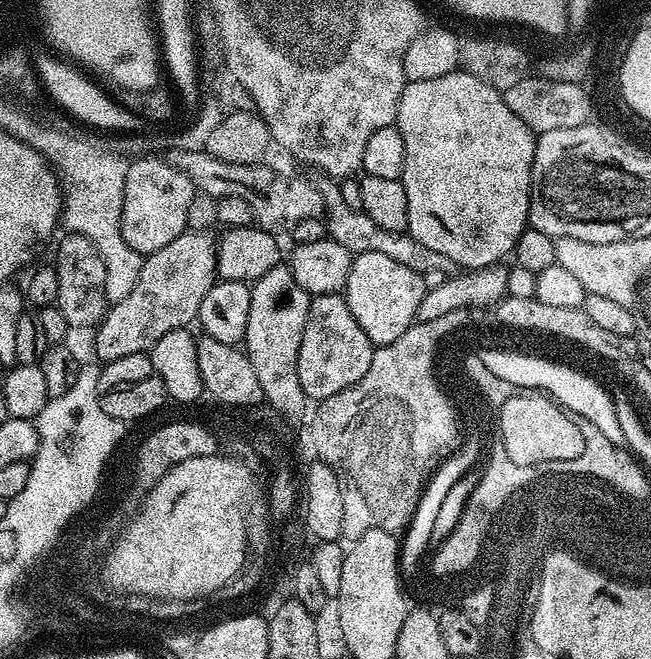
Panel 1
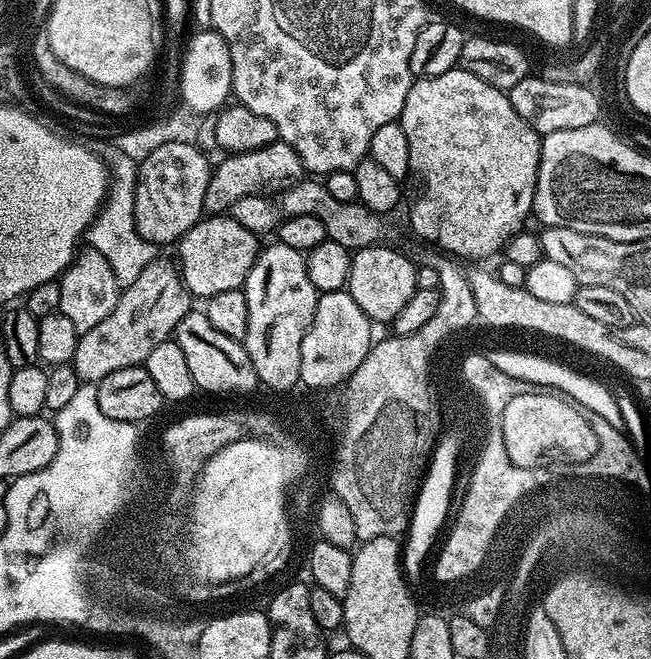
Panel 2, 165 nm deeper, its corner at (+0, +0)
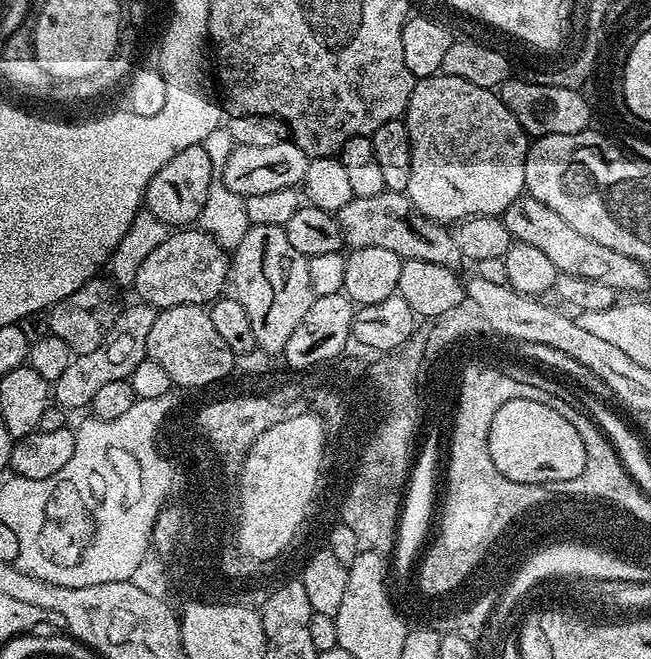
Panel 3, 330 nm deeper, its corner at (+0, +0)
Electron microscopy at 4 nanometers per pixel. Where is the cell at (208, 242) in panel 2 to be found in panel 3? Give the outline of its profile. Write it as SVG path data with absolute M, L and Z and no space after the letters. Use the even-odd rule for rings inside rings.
M188 226L169 234L166 242L146 258L134 288L140 291L143 303L163 310L179 304L211 305L225 291L224 283L227 285L229 280L230 256L226 249L210 233Z

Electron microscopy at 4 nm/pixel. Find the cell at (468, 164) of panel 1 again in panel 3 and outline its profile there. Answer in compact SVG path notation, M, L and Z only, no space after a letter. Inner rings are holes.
M437 74L417 79L408 99L406 123L410 134L410 182L406 195L426 218L445 226L475 216L503 217L504 211L525 191L526 158L530 137L506 110L493 89L476 86L460 77Z

